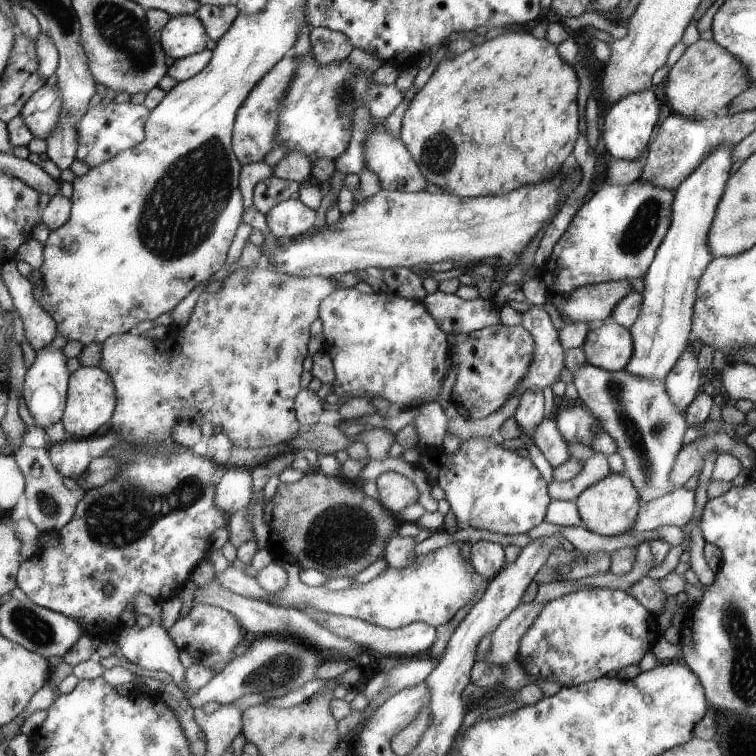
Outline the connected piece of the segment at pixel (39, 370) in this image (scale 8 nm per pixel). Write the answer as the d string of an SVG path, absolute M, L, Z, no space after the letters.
M52 344L42 346L36 351L36 360L27 370L25 377L23 398L28 406L32 418L38 422L39 427L48 428L62 421L62 412L66 411L67 396L70 388L71 374L67 368L68 358L62 348L56 348Z

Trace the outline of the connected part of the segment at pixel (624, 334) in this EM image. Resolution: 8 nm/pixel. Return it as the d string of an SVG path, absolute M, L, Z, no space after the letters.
M610 320L591 329L581 348L589 365L612 372L627 368L635 342L630 329Z

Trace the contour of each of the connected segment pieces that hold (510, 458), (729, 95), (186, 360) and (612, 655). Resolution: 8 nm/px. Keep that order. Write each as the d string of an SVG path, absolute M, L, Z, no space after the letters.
M497 436L466 440L454 456L448 456L441 449L436 454L422 453L418 464L431 478L432 483L445 491L445 498L451 505L459 529L472 527L504 535L525 534L544 521L547 507L552 502L547 492L547 482L532 460L504 448Z
M700 39L688 46L680 60L670 68L667 78L666 96L672 113L694 120L704 119L710 112L717 115L724 106L728 106L738 94L750 86L746 66L713 39Z
M266 265L252 268L252 270L244 270L238 268L232 272L232 276L228 276L223 280L222 288L218 292L210 294L210 292L202 292L198 297L198 302L194 308L188 324L181 328L173 324L170 332L162 340L154 340L152 338L142 338L142 336L132 336L130 333L116 334L110 336L102 344L102 360L100 360L99 368L106 370L112 380L115 381L116 393L118 394L118 403L115 406L115 415L111 417L108 423L109 429L114 430L116 434L124 436L126 444L146 444L146 442L165 442L172 440L172 428L183 420L190 420L199 426L204 422L212 423L215 426L222 426L222 431L230 438L232 445L236 448L250 448L256 450L258 448L268 448L268 446L278 446L288 440L292 440L292 436L296 436L299 432L300 424L298 414L295 410L295 400L298 398L302 386L300 386L300 374L302 374L302 362L308 354L308 338L310 338L310 326L312 322L318 318L318 306L320 300L330 296L332 292L337 291L336 282L339 276L335 277L298 277L285 274L274 268L267 268Z
M583 588L544 604L520 640L517 657L532 682L580 686L608 672L639 664L658 640L658 618L632 594L610 588Z

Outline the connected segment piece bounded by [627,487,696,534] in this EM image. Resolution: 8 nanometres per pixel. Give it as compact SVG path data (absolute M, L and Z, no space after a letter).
M677 487L648 503L642 503L636 524L627 534L652 531L665 525L685 527L694 516L696 489Z

